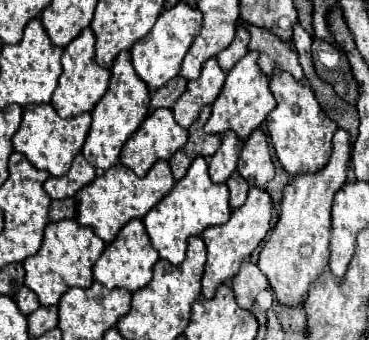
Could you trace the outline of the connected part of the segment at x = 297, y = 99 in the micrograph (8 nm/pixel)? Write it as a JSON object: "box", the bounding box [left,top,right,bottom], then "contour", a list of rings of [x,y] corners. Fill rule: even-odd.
{"box":[266,68,338,176],"contour":[[[280,68],[274,70],[270,78],[270,90],[278,106],[268,114],[266,126],[282,168],[290,176],[296,176],[300,172],[318,172],[332,154],[332,136],[338,130],[338,124],[322,112],[308,84],[298,82],[294,76],[286,74]]]}

